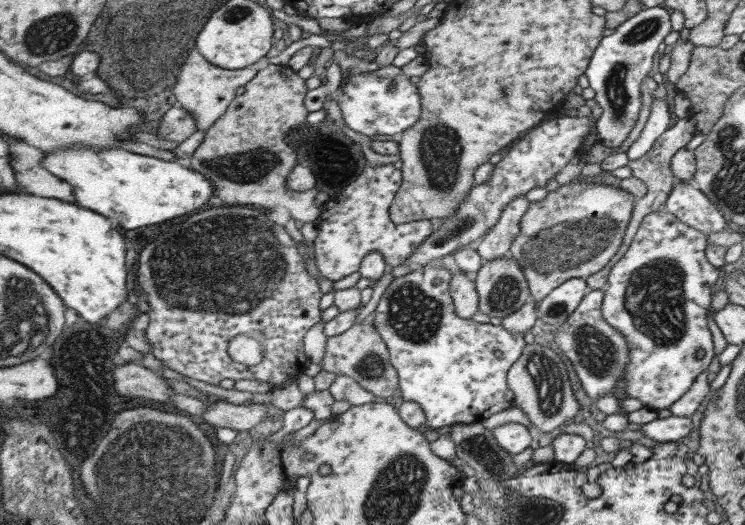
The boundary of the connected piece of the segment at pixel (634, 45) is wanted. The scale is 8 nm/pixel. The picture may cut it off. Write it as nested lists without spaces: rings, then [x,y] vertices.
[[[660,5],[641,9],[635,16],[618,24],[612,34],[601,37],[589,59],[584,75],[588,80],[588,87],[594,90],[594,102],[602,110],[596,119],[596,136],[598,142],[607,147],[617,148],[637,120],[644,78],[651,70],[659,44],[671,32],[669,14]]]

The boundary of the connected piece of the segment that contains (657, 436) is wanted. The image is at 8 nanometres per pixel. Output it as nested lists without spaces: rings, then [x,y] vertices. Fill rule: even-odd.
[[[669,416],[661,420],[653,420],[640,426],[639,431],[643,433],[643,442],[649,443],[650,440],[657,442],[676,442],[683,437],[687,437],[693,429],[691,418],[677,418],[677,416]]]

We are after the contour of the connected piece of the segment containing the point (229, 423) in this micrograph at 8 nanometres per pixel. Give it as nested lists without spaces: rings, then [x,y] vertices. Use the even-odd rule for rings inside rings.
[[[209,399],[205,405],[207,410],[201,418],[205,423],[217,429],[229,428],[237,432],[248,432],[249,429],[266,419],[266,404],[257,401],[251,405],[233,405],[225,401],[214,403],[212,399]]]

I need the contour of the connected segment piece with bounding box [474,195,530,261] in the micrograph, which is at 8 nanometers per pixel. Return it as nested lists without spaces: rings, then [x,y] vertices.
[[[524,195],[511,200],[502,208],[498,221],[486,232],[486,235],[474,243],[475,250],[483,261],[509,255],[511,243],[520,231],[520,218],[529,203]]]

